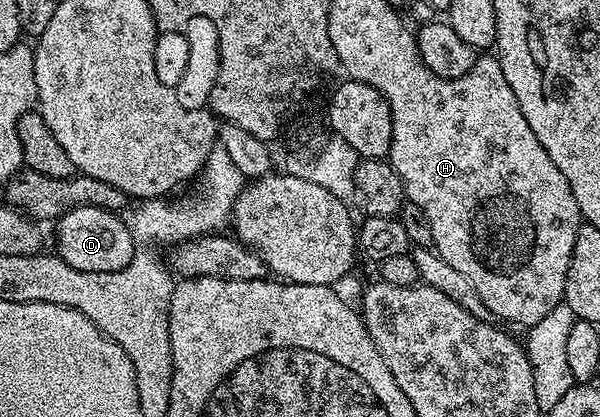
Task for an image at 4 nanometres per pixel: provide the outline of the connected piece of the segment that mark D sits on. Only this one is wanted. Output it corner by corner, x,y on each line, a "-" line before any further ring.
93,205
71,209
55,223
57,255
78,271
120,271
133,258
136,245
129,225
119,218
113,211
94,208

